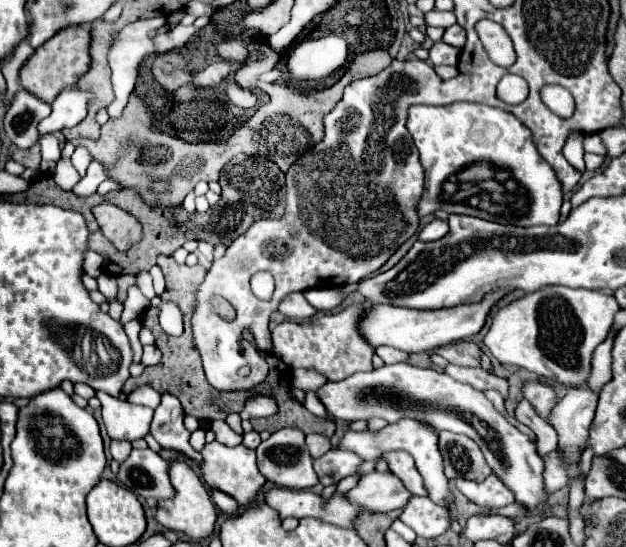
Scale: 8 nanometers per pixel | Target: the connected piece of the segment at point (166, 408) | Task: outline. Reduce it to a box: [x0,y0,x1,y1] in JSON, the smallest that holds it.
[150,394,204,462]

